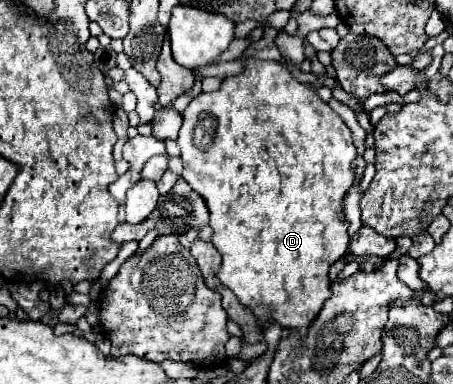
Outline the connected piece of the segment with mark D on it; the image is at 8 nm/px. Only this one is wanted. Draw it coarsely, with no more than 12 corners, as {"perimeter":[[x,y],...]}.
{"perimeter":[[245,60],[183,112],[217,278],[301,336],[349,248],[351,130]]}

